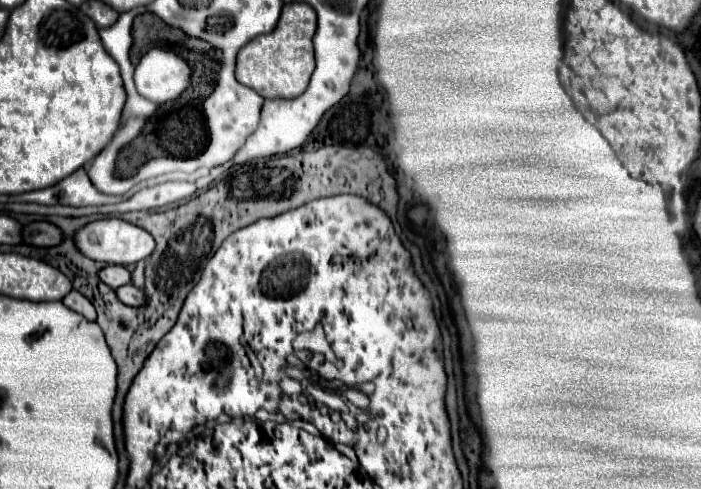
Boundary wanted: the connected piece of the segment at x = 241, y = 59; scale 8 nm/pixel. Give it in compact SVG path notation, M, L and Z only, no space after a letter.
M286 3L276 29L268 35L258 35L238 51L236 81L252 87L264 99L302 95L308 87L310 75L314 73L314 31L316 11L306 3Z

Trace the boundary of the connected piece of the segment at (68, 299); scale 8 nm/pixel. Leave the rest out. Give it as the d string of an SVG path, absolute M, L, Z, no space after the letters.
M70 291L70 293L62 299L62 303L64 303L68 309L84 315L88 321L96 321L96 309L94 309L94 305L92 305L82 293Z

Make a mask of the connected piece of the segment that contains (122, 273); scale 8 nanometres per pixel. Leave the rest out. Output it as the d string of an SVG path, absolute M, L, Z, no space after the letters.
M106 265L104 269L98 271L98 277L112 289L118 289L120 285L130 283L130 273L122 265Z

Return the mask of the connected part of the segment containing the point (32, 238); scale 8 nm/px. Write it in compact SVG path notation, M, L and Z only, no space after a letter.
M36 221L22 229L22 241L36 247L54 247L62 241L62 231L48 221Z

